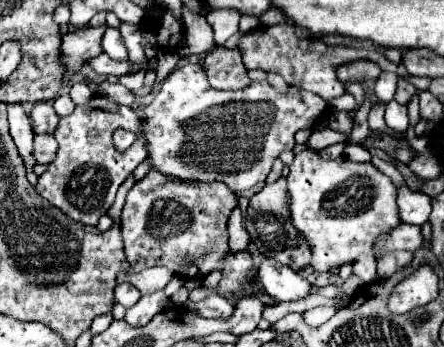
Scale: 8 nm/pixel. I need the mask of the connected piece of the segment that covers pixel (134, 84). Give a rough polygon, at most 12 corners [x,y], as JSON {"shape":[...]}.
{"shape":[[145,72],[121,76],[119,82],[131,92],[143,88]]}

